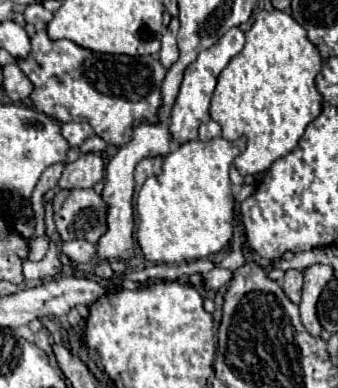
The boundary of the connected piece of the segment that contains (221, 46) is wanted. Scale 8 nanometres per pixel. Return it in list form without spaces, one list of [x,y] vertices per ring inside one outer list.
[[[232,28],[212,48],[200,52],[198,60],[186,68],[184,82],[180,86],[180,92],[172,106],[172,116],[170,116],[170,134],[174,140],[178,140],[182,144],[194,140],[198,136],[198,126],[202,122],[210,120],[208,108],[210,108],[210,100],[212,100],[216,82],[218,82],[218,74],[224,70],[224,66],[230,62],[230,58],[236,56],[244,48],[244,42],[246,42],[244,32],[240,28]]]

